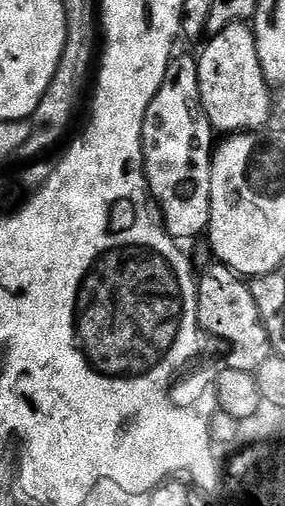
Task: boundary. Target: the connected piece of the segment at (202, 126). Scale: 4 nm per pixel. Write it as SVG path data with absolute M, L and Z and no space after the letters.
M192 55L173 57L163 78L163 84L158 94L147 107L146 118L143 122L144 141L151 148L145 153L145 172L148 176L149 188L161 212L167 218L177 216L181 223L190 219L198 222L200 227L208 223L212 212L210 182L213 181L212 154L214 151L214 129L209 118L203 115L201 106L201 88L198 84L197 59Z

